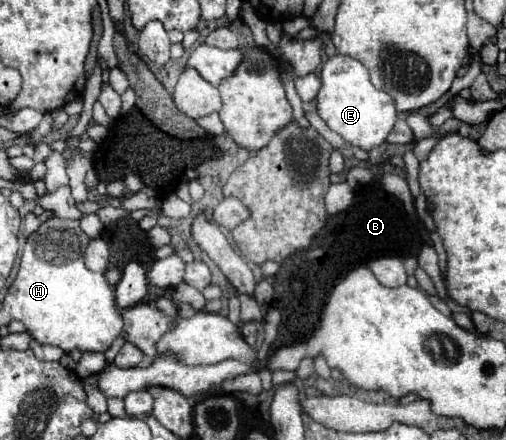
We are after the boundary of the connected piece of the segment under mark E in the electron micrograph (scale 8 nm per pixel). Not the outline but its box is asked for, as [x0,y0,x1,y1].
[317,56,397,150]

